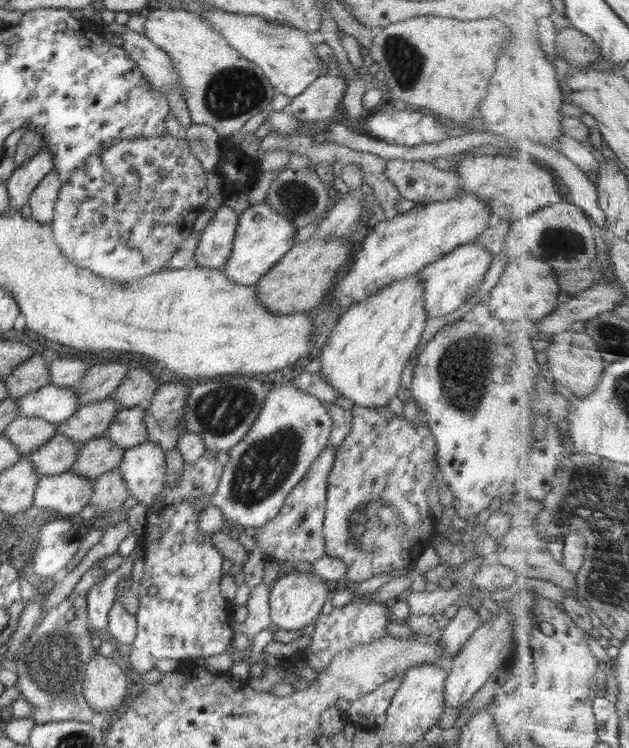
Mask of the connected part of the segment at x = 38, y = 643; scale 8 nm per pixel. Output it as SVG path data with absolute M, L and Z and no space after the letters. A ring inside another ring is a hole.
M97 563L90 567L73 588L72 594L60 604L48 608L42 622L30 633L22 644L17 661L17 689L32 706L32 720L44 724L59 720L79 720L90 723L95 715L87 700L83 698L83 680L86 664L90 657L98 653L92 647L92 636L96 636L89 626L86 597L90 587L109 573L100 569Z

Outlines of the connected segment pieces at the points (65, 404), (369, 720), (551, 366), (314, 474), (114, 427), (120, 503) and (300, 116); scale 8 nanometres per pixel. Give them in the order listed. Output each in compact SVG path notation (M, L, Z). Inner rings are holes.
M47 385L36 392L16 400L18 416L42 418L54 427L66 422L78 409L78 396L74 388Z
M404 675L397 676L379 686L374 692L364 695L362 698L349 701L350 707L343 713L344 720L350 721L356 728L368 732L379 732L386 722L388 707L392 702L396 689L400 686Z
M590 342L590 350L576 344L556 344L544 354L544 361L548 375L560 382L566 388L572 388L579 398L589 396L599 388L604 373L607 371L608 362L602 358L601 350L596 344ZM578 372L578 374L566 374Z
M327 448L314 460L314 463L308 472L300 479L300 482L296 484L294 488L288 493L280 514L273 520L270 520L264 526L256 529L254 540L259 546L259 549L263 552L265 559L268 561L284 561L284 562L298 562L298 560L304 562L316 562L316 559L325 555L325 537L323 534L323 523L325 520L325 506L327 499L327 480L334 465L334 448Z
M141 407L117 410L114 421L102 435L123 451L143 444L149 439L148 430L144 426L144 414L145 410Z
M118 470L105 472L94 481L91 502L99 511L109 514L132 502L127 484Z
M338 71L320 75L302 94L291 99L285 110L300 121L328 121L339 110L346 89L346 78Z

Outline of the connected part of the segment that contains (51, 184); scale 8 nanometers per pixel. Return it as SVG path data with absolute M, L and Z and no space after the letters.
M54 169L46 174L43 179L29 196L27 203L31 208L30 212L33 219L42 224L50 225L53 221L53 208L63 184Z

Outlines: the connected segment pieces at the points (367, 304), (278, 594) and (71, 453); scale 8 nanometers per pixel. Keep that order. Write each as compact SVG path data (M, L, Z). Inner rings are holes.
M418 274L407 276L364 297L364 300L356 301L342 312L338 324L330 332L318 354L318 359L322 363L320 373L324 380L332 384L340 396L351 400L354 407L385 407L391 398L397 396L402 381L401 372L418 346L424 327L430 320L424 306L424 293Z
M292 571L282 575L274 583L274 587L269 594L269 615L271 622L277 624L284 630L302 630L308 624L314 622L318 615L322 613L322 606L328 600L328 591L331 588L327 582L320 579L313 571L300 572Z
M57 433L48 443L40 446L40 449L28 455L20 455L20 458L30 460L40 476L59 475L74 466L78 447L79 445L69 440L68 436Z

